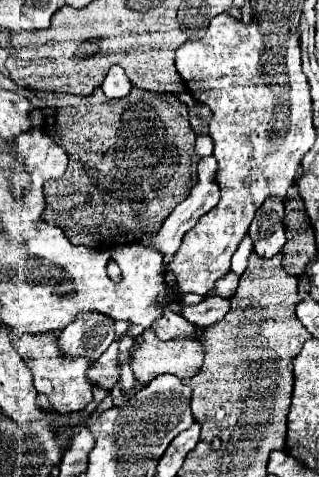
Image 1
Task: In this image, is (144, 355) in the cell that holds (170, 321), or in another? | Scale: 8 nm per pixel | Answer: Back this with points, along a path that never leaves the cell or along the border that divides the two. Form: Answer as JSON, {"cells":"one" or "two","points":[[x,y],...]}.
{"cells":"two","points":[[152,328],[156,337],[162,341],[192,336],[195,333],[195,328]]}

